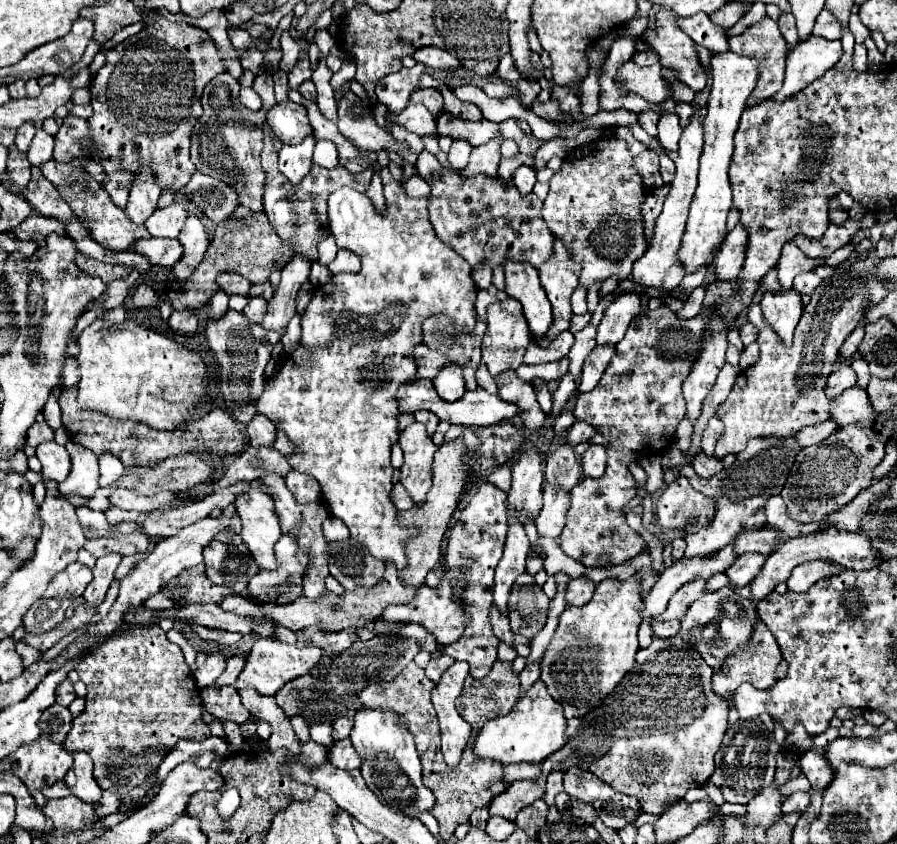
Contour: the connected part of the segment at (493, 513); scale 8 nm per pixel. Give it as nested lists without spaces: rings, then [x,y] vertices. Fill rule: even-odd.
[[[483,483],[475,493],[469,505],[461,511],[461,519],[451,529],[449,541],[447,541],[447,555],[445,555],[445,571],[451,573],[457,583],[453,585],[455,595],[463,601],[467,625],[463,635],[451,643],[449,647],[443,647],[443,653],[451,655],[457,661],[467,661],[471,665],[471,677],[483,679],[489,675],[495,659],[497,659],[497,645],[499,639],[493,633],[493,625],[489,619],[489,609],[493,603],[491,589],[493,589],[493,575],[495,567],[503,555],[505,547],[505,535],[507,535],[507,515],[505,515],[507,494],[493,487],[491,483]]]

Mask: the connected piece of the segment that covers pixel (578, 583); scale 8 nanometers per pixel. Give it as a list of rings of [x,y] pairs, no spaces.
[[[579,577],[579,579],[573,579],[569,585],[567,585],[567,603],[569,605],[585,605],[595,593],[595,583],[587,577]]]

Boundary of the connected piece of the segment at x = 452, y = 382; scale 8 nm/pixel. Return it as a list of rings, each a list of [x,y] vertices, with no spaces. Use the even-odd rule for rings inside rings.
[[[457,365],[443,367],[439,371],[439,375],[433,379],[433,385],[435,385],[439,397],[445,399],[445,401],[457,401],[467,391],[461,369],[457,369]]]

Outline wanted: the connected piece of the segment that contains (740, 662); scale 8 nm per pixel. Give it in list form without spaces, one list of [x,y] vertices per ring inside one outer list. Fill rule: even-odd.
[[[757,621],[753,637],[745,645],[745,649],[737,651],[737,653],[731,653],[729,659],[723,661],[721,669],[717,669],[713,673],[713,691],[717,691],[719,697],[723,697],[725,701],[733,701],[735,691],[741,683],[751,683],[757,689],[771,689],[777,683],[775,669],[777,669],[781,659],[783,657],[781,657],[781,651],[779,651],[779,645],[777,645],[775,637],[771,635],[771,631],[761,621]]]

